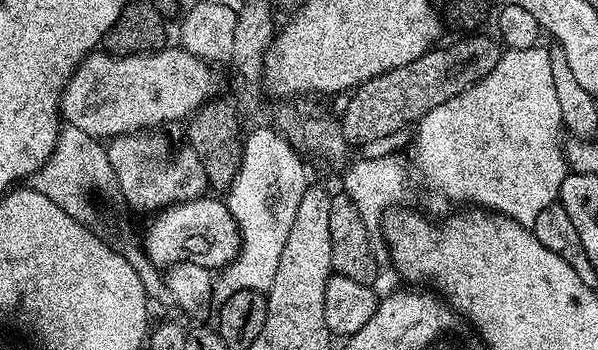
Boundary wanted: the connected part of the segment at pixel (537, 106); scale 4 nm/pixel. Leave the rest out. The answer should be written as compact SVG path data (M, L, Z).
M537 44L530 48L518 48L517 50L505 49L500 55L498 64L494 72L490 72L482 80L478 80L466 92L454 96L454 100L446 100L446 104L438 104L438 108L430 108L420 119L416 130L416 162L420 165L420 170L424 173L424 178L436 190L441 190L448 198L460 202L464 197L468 197L469 203L486 210L495 210L497 214L504 214L507 218L512 218L518 224L532 227L538 220L542 208L546 208L560 197L562 180L570 172L570 167L564 157L561 143L556 143L562 134L564 121L562 120L562 108L558 108L558 95L554 93L554 76L550 69L549 47L544 44Z

